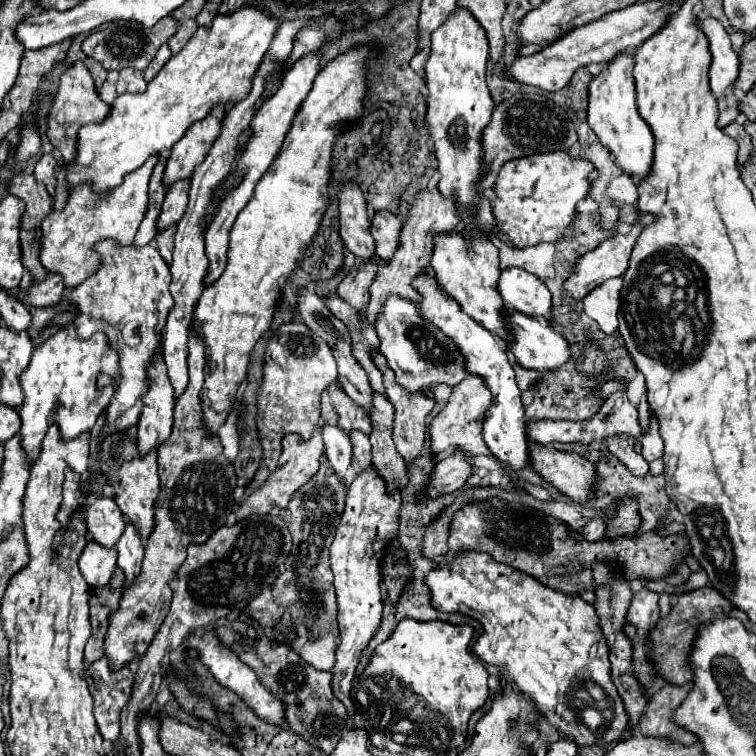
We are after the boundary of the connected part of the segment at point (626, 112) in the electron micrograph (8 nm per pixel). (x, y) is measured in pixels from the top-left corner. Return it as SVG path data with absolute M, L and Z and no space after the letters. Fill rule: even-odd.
M617 54L611 66L597 74L589 84L589 122L601 144L605 144L615 156L615 164L629 176L637 176L639 182L649 176L649 168L653 166L653 134L651 128L641 120L637 112L637 94L633 80L633 58L625 54Z

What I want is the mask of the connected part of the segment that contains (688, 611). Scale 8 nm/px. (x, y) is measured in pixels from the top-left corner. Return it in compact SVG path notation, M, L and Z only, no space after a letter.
M711 584L703 586L699 590L691 590L691 592L683 592L677 600L677 604L671 608L671 614L661 618L657 628L653 630L651 638L653 638L653 654L651 658L657 664L657 672L659 676L663 676L667 682L671 684L687 684L693 680L693 668L689 664L689 656L691 656L691 648L699 636L699 628L701 624L707 624L715 618L729 618L729 612L737 610L733 608L731 600L725 600Z

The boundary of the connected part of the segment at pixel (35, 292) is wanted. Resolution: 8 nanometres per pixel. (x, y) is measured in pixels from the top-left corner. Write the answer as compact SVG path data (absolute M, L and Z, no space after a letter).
M49 272L49 276L43 282L33 284L27 292L17 290L15 294L21 302L29 302L33 306L55 306L61 302L65 292L67 288L61 284L61 276L53 276L53 272Z

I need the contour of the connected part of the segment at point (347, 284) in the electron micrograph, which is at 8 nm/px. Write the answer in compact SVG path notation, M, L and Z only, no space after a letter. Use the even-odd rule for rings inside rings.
M357 262L357 266L337 286L337 294L349 306L357 308L357 312L365 312L369 304L369 286L373 284L375 276L377 276L377 262L369 264Z

